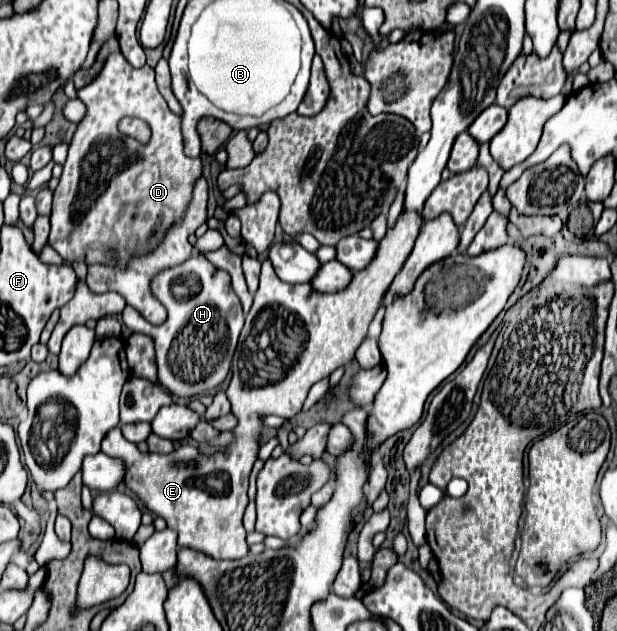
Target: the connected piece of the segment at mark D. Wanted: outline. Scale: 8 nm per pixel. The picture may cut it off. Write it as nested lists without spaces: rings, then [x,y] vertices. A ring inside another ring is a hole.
[[[113,52],[107,56],[101,72],[87,86],[77,90],[77,98],[85,104],[87,114],[77,124],[59,186],[53,192],[49,246],[69,264],[77,260],[85,264],[125,264],[129,260],[127,254],[147,254],[153,250],[153,246],[157,246],[165,236],[167,228],[181,218],[189,204],[193,182],[197,180],[197,158],[183,154],[179,116],[173,114],[161,98],[153,78],[153,68],[133,68],[121,52]],[[125,116],[143,118],[151,126],[153,136],[147,146],[119,134],[117,124]]]

